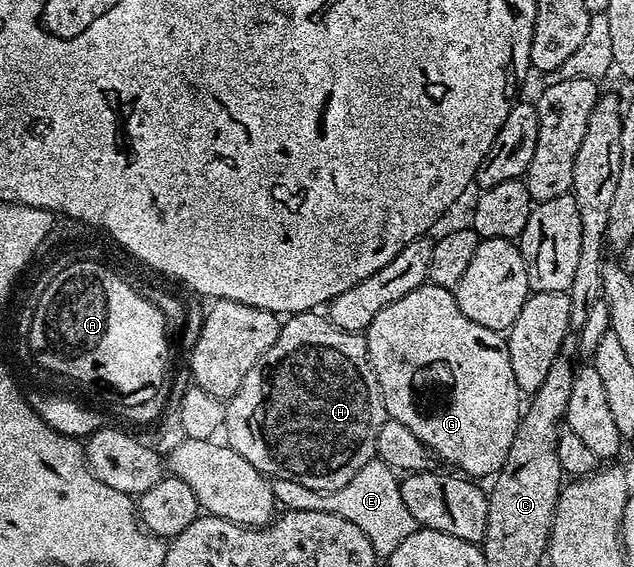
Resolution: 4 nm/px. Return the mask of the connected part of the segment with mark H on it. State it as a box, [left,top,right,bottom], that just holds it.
[224,311,376,493]

